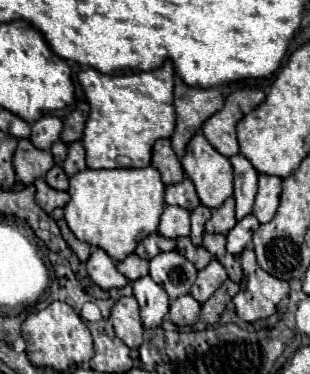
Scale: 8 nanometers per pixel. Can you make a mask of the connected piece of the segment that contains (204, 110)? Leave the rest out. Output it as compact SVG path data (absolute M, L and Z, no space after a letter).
M177 82L173 106L177 112L177 128L171 136L171 144L175 154L181 158L187 142L201 130L201 124L223 108L223 96L217 88L191 88L183 82Z

